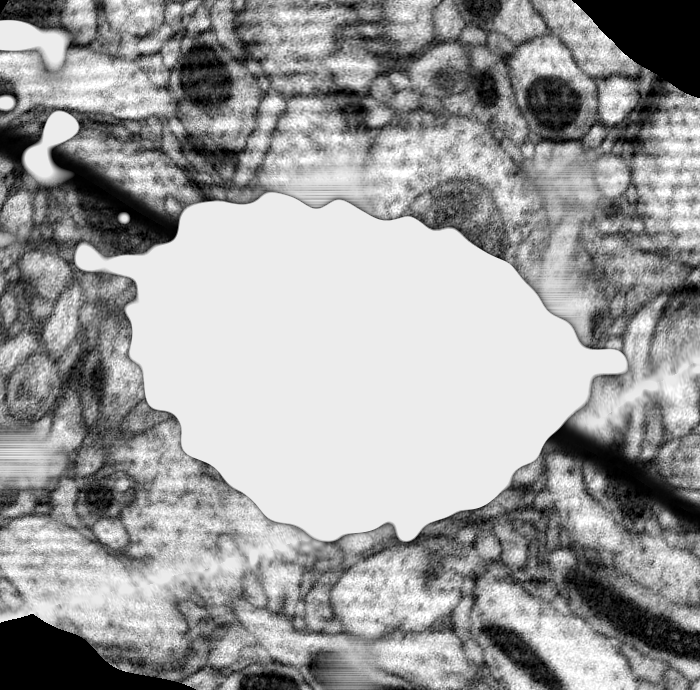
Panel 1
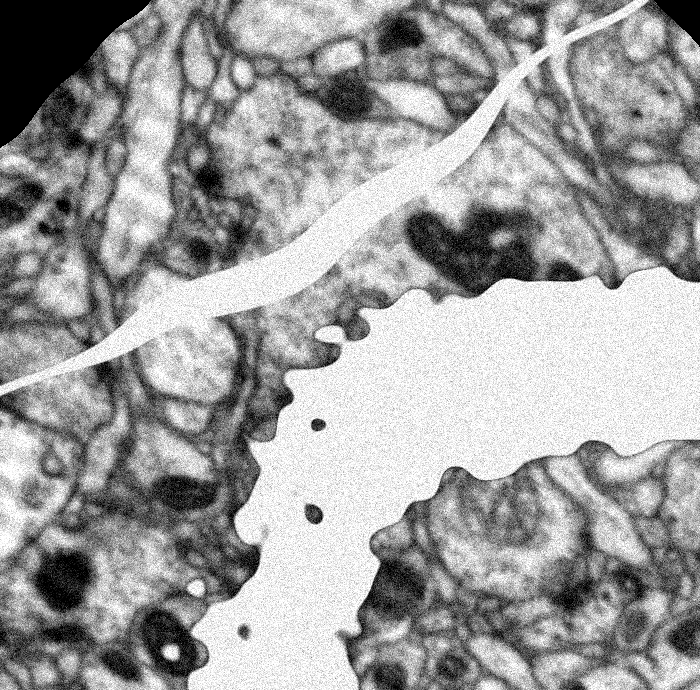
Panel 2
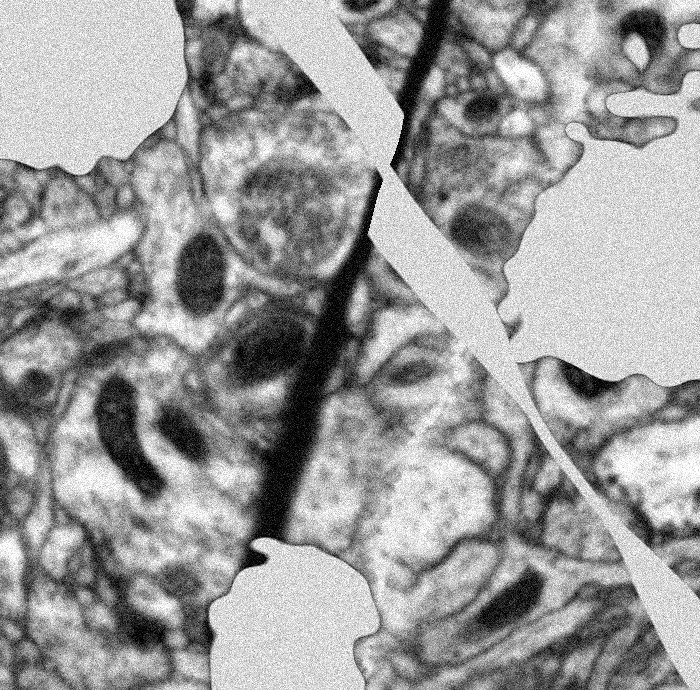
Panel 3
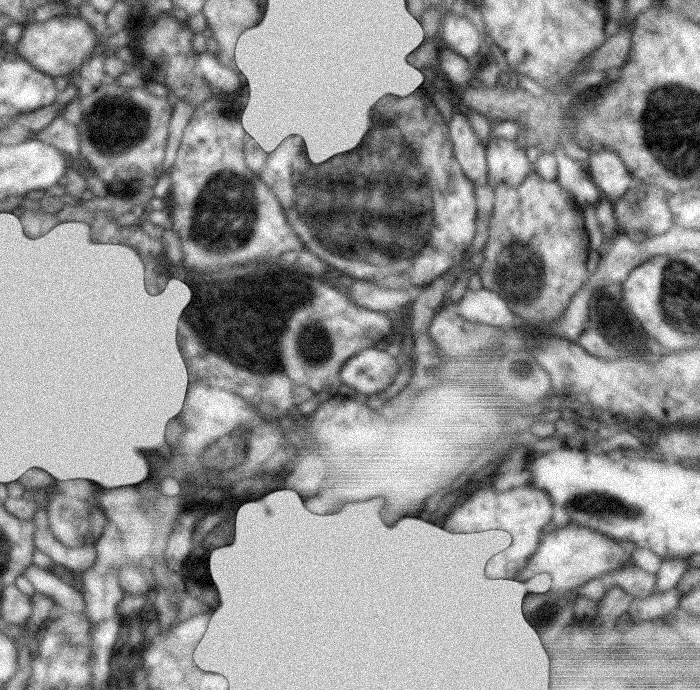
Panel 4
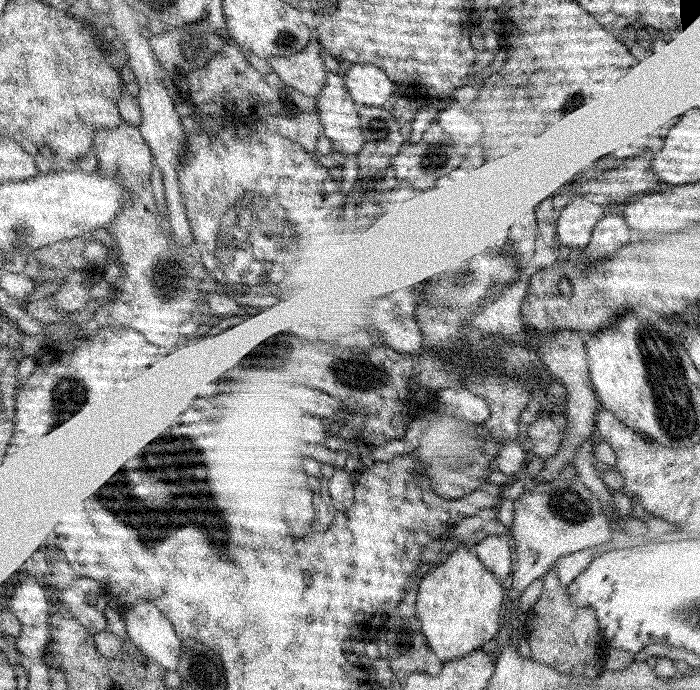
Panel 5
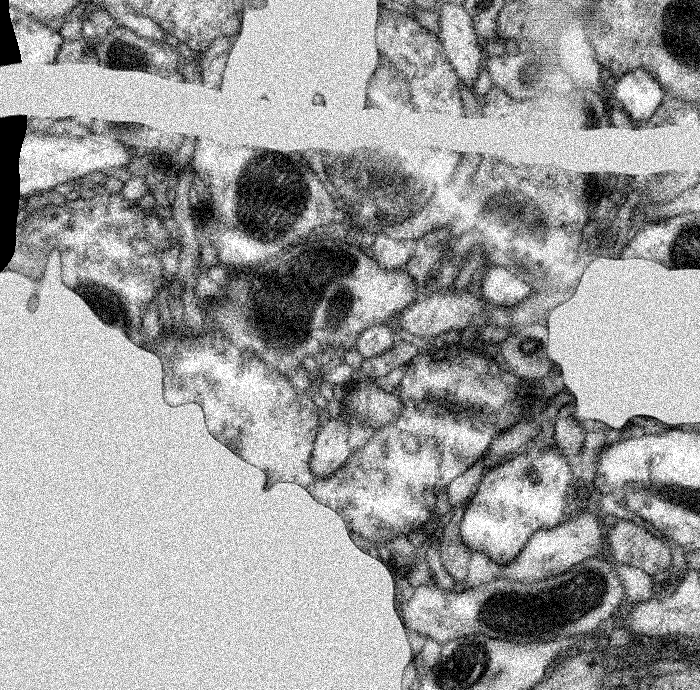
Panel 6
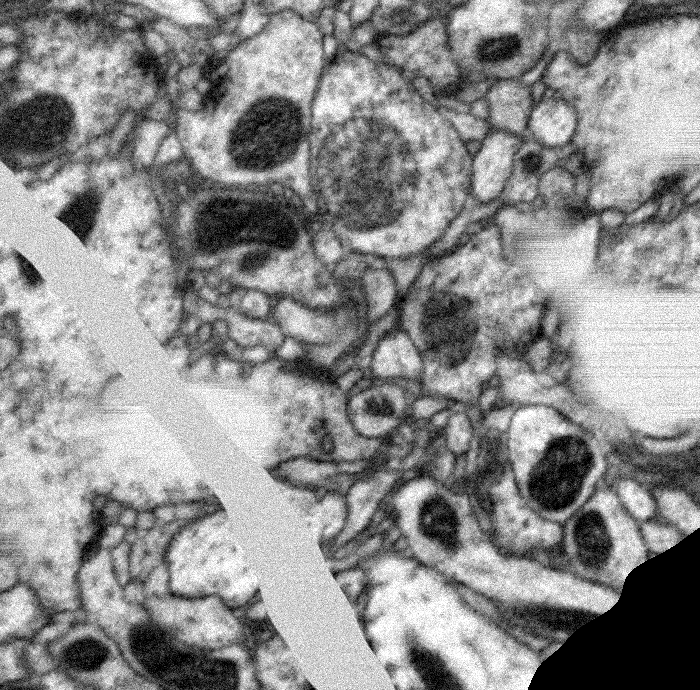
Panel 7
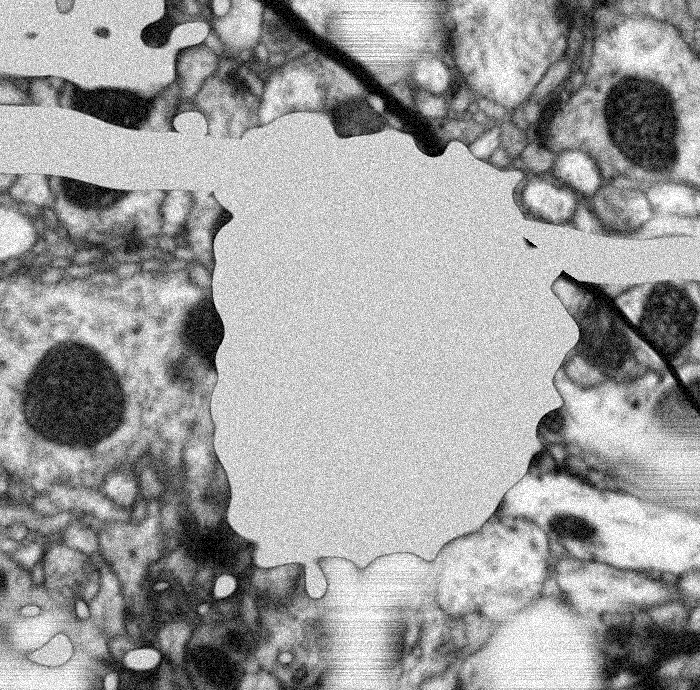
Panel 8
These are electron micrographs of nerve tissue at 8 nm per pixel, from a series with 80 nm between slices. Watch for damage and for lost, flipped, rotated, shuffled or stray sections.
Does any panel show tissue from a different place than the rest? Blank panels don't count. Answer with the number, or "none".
none

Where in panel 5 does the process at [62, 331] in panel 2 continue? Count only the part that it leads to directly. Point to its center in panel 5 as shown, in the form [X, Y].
[570, 639]

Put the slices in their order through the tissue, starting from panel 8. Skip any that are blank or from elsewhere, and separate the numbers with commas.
8, 4, 1, 6, 7, 3, 5, 2

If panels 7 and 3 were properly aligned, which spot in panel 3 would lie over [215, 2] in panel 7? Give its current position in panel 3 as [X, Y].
[85, 232]

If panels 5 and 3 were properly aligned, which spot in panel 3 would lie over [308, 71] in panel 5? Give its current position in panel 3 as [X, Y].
[402, 24]

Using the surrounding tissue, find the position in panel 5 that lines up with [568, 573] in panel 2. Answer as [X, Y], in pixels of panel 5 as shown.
[231, 138]

